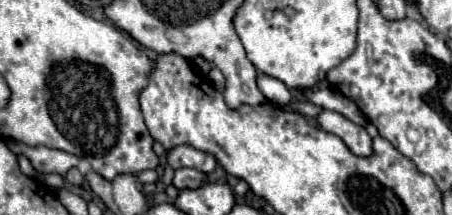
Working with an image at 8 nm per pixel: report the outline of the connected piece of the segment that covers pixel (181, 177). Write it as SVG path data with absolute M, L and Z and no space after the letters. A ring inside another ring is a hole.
M177 168L175 176L173 176L173 186L177 190L185 190L185 188L199 188L205 182L205 174L193 168Z

